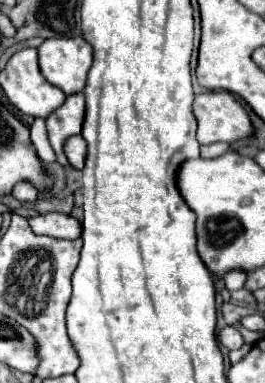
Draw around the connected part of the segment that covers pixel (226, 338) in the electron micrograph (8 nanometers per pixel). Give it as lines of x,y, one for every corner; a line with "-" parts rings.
226,326
222,332
220,332
220,342
228,348
228,350
234,350
234,348
240,348
244,344
244,338
242,334
234,328
234,326

